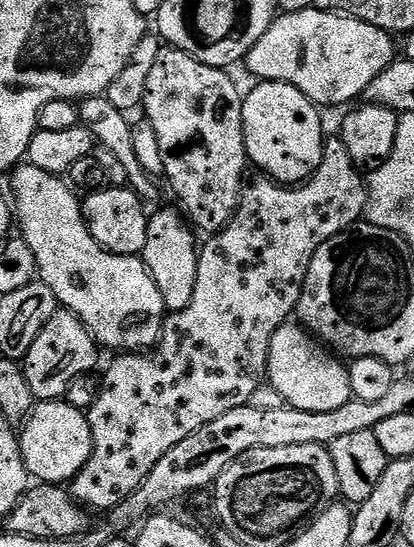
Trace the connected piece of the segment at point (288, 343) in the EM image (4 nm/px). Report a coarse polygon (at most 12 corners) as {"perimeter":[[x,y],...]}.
{"perimeter":[[289,321],[266,379],[287,406],[330,413],[353,398],[348,367]]}

